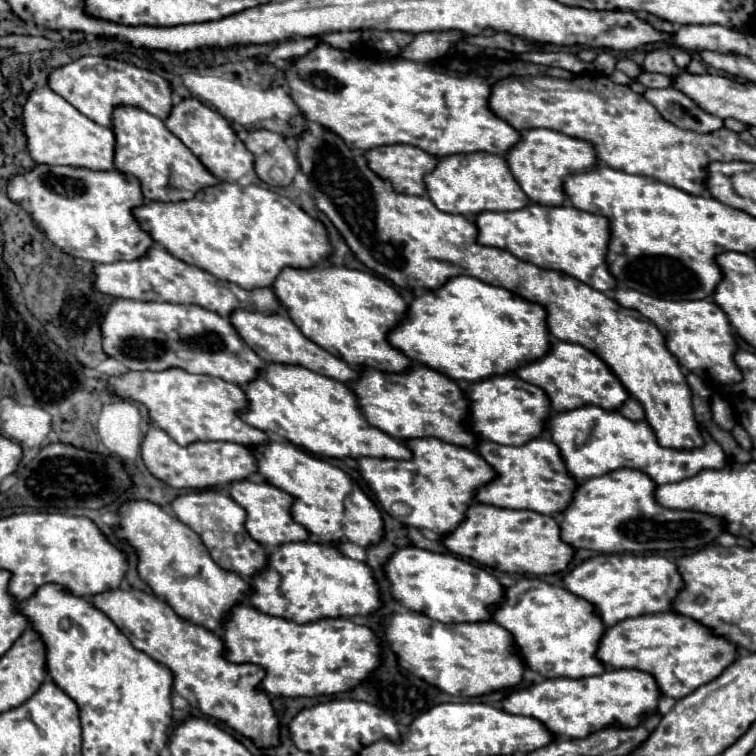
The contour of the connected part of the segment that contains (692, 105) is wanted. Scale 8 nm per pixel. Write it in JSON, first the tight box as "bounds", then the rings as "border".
{"bounds":[644,88,724,132],"border":[[[664,88],[664,90],[646,90],[644,98],[660,110],[662,118],[668,118],[668,122],[694,132],[714,132],[724,126],[724,120],[704,112],[694,100],[690,100],[686,94],[682,94],[676,88]]]}

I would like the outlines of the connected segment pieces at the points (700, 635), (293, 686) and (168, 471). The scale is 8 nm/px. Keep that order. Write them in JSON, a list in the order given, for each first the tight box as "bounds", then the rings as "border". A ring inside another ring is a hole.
[{"bounds":[596,612,736,700],"border":[[[660,612],[626,618],[606,628],[600,638],[596,658],[608,668],[628,668],[652,674],[660,694],[678,700],[722,674],[722,670],[734,662],[736,646],[714,636],[692,618],[678,616],[674,612]]]},{"bounds":[222,604,378,696],"border":[[[236,604],[222,624],[224,658],[232,664],[256,664],[266,676],[260,682],[260,690],[272,696],[330,696],[346,692],[360,684],[374,668],[378,668],[378,638],[366,626],[358,626],[346,618],[320,618],[308,624],[296,624],[292,620],[276,618],[258,612],[248,604]]]},{"bounds":[142,428,256,490],"border":[[[150,428],[142,442],[142,460],[150,474],[172,488],[204,490],[218,484],[230,484],[234,480],[244,480],[256,472],[256,460],[250,450],[242,444],[232,442],[192,442],[188,446],[176,444],[166,432]]]}]

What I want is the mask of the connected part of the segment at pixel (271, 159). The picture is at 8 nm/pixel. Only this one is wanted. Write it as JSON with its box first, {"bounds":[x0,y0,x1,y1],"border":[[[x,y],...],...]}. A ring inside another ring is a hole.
{"bounds":[244,130,298,186],"border":[[[252,130],[244,144],[254,154],[254,170],[262,182],[268,186],[292,184],[298,172],[298,162],[280,134],[270,130]]]}

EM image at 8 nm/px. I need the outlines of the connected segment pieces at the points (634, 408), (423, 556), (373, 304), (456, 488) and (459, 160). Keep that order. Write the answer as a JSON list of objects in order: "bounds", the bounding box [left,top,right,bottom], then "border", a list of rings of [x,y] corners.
[{"bounds":[618,398,644,420],"border":[[[628,398],[618,412],[624,414],[626,418],[632,418],[632,420],[644,420],[644,410],[642,410],[642,406],[640,406],[636,400],[632,400],[632,398]]]},{"bounds":[384,546,504,624],"border":[[[416,546],[394,552],[384,564],[384,574],[390,580],[392,596],[402,606],[444,624],[490,620],[488,606],[500,602],[504,596],[504,588],[482,566],[470,564],[454,554],[436,554]]]},{"bounds":[272,266,410,372],"border":[[[312,266],[312,268],[284,268],[274,284],[272,292],[280,306],[288,312],[290,320],[302,330],[302,334],[328,350],[332,356],[348,362],[350,366],[366,366],[384,372],[404,372],[410,366],[410,360],[396,348],[388,344],[388,332],[404,318],[406,302],[402,296],[382,278],[372,272],[350,270],[344,266]]]},{"bounds":[356,438,494,534],"border":[[[410,438],[406,440],[412,452],[410,460],[388,458],[356,458],[358,472],[370,486],[380,506],[390,512],[392,504],[402,502],[410,512],[398,518],[406,526],[428,528],[436,534],[452,532],[466,514],[466,508],[474,502],[476,490],[494,478],[494,470],[476,454],[476,450],[442,442],[438,438]]]},{"bounds":[426,152,528,218],"border":[[[470,152],[470,154],[450,154],[436,158],[436,166],[426,174],[426,192],[434,206],[448,214],[460,214],[474,218],[486,210],[520,210],[528,204],[526,194],[510,174],[506,160],[490,152]]]}]

